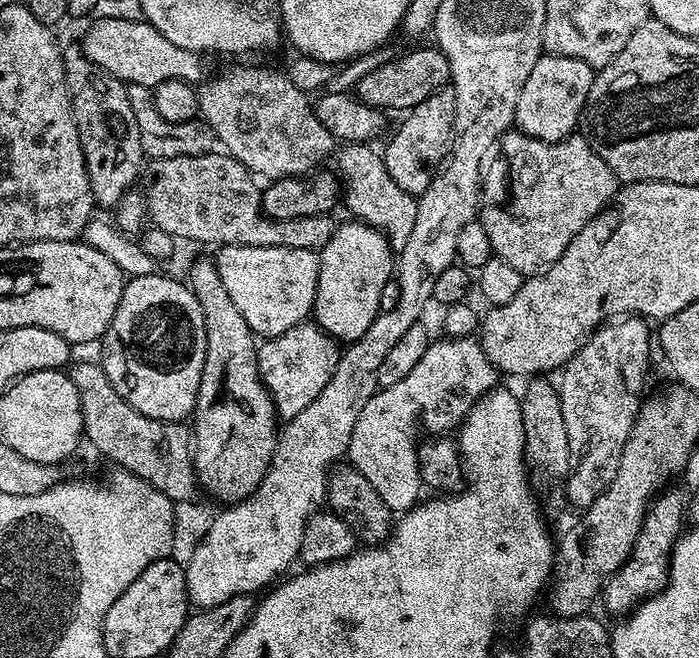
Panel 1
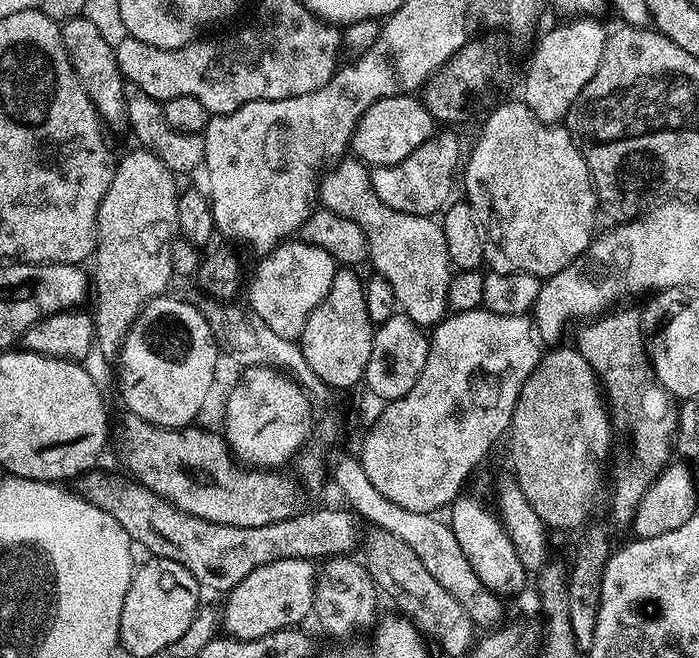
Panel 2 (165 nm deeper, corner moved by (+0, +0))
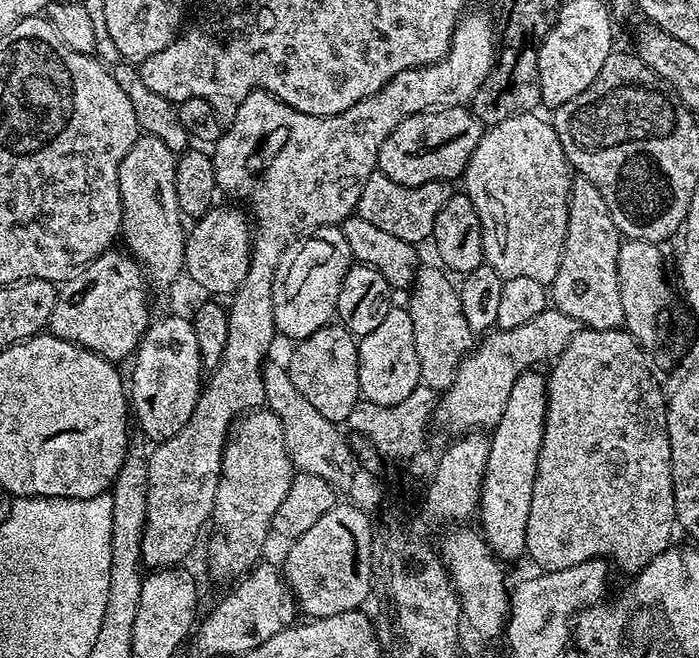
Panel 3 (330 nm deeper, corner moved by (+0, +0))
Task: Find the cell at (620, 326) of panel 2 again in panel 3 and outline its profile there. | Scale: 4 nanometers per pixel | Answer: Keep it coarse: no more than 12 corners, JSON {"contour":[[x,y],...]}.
{"contour":[[577,175],[551,303],[577,325],[623,325],[622,237]]}

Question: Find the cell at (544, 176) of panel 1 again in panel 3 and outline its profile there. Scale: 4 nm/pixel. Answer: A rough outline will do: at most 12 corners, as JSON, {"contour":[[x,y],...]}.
{"contour":[[555,128],[485,131],[462,192],[485,261],[551,285],[573,179]]}

